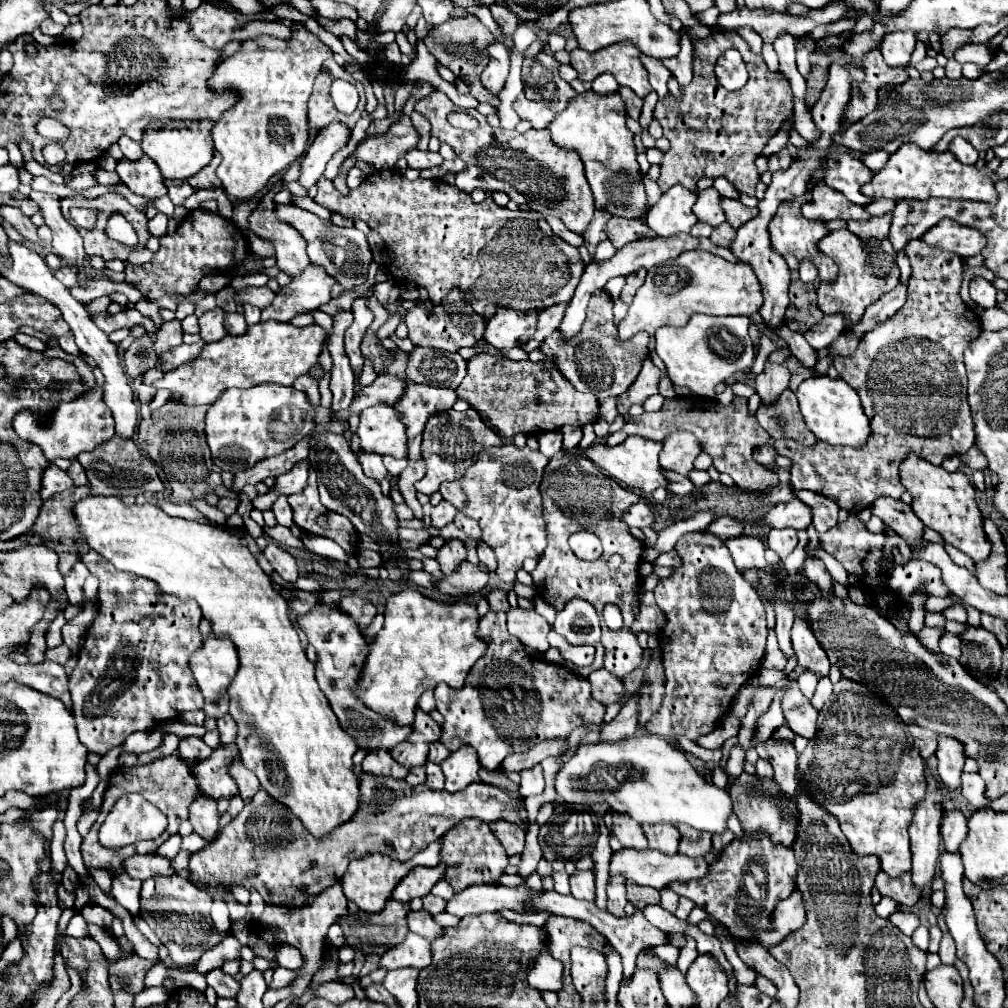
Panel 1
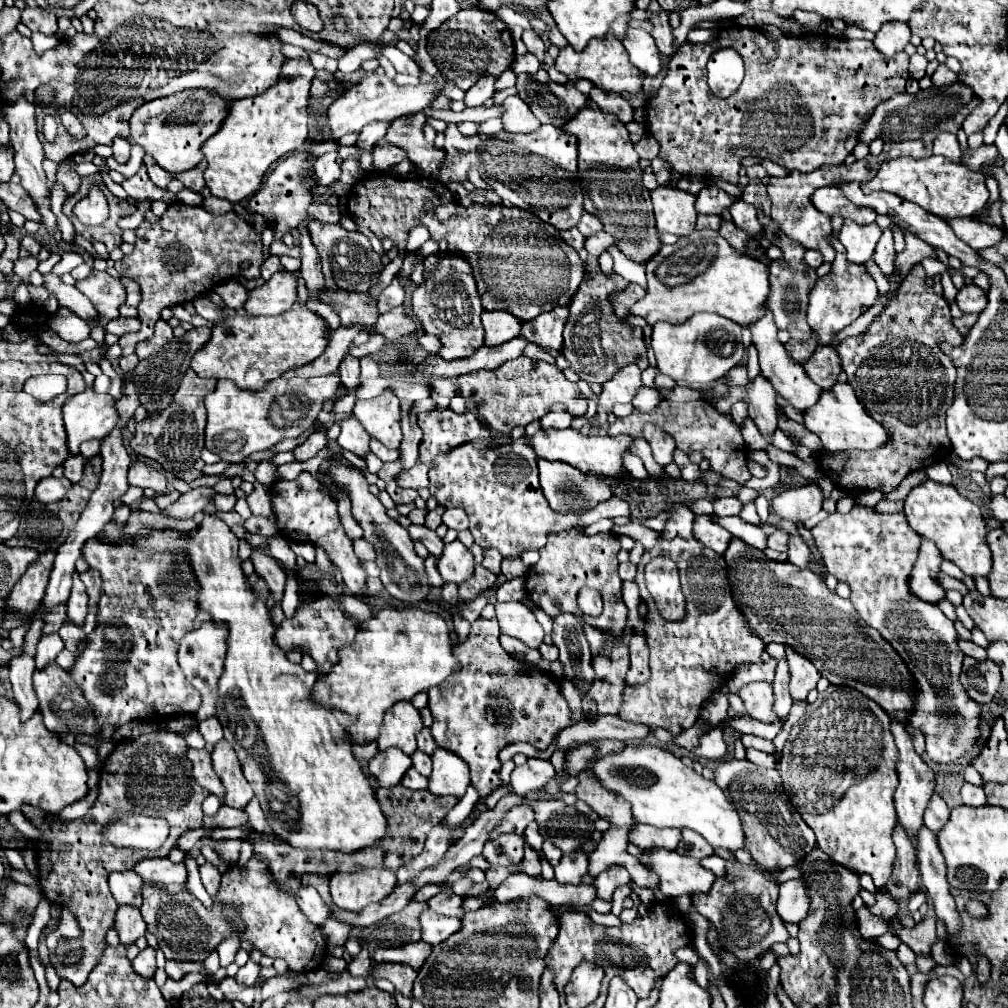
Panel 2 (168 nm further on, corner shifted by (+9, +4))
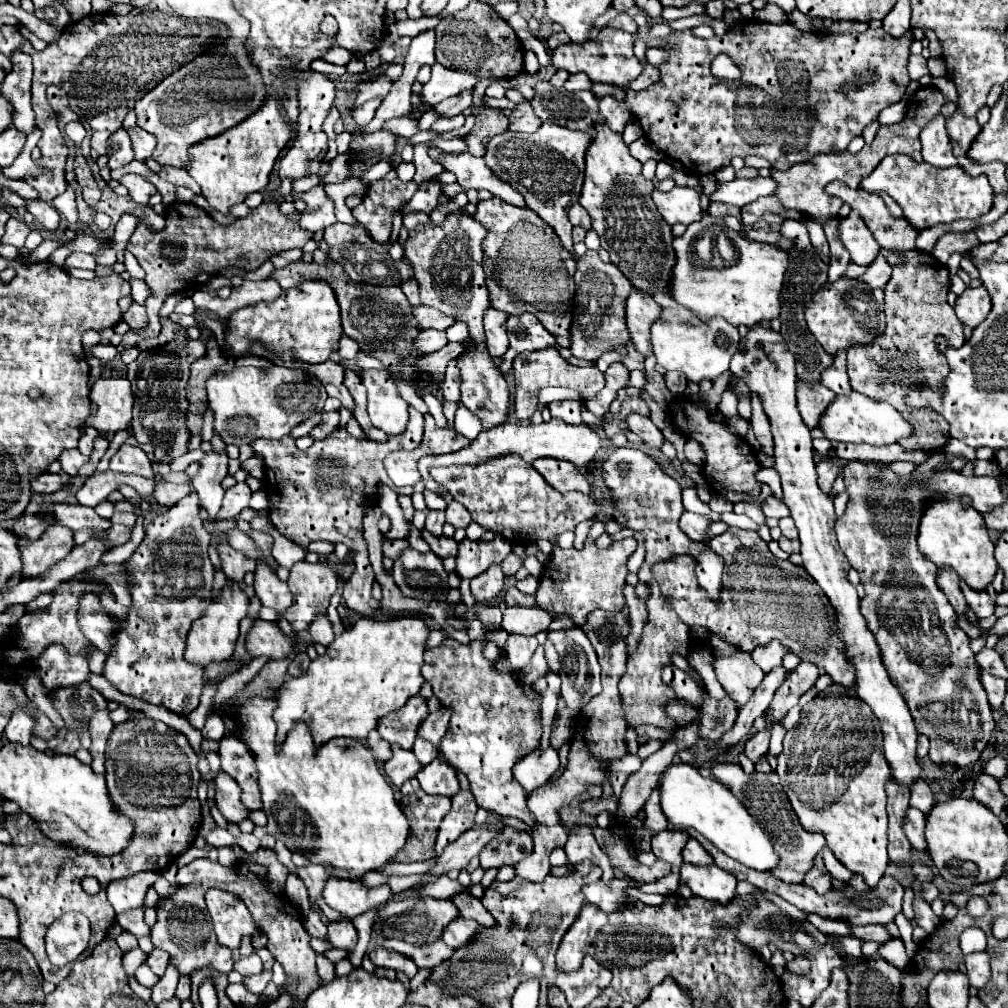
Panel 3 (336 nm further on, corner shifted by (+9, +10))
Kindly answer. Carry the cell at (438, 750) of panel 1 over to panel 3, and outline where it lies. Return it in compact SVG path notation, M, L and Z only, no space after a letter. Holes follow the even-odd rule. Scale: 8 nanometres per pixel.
M439 709L435 713L429 713L429 717L419 725L417 735L437 747L447 731L447 725L449 725L449 709Z

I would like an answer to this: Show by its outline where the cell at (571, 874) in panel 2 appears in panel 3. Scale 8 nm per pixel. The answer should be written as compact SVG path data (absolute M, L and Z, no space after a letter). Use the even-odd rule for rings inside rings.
M581 827L581 829L573 829L569 831L569 839L565 843L565 853L571 865L577 865L585 859L593 861L595 865L599 865L603 871L602 880L605 883L611 882L614 876L614 869L607 859L607 855L601 851L601 847L597 845L593 833L589 827Z

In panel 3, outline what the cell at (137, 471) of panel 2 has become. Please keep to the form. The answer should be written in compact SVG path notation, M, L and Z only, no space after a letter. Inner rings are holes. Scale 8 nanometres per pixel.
M155 475L155 479L157 479L157 485L155 485L153 497L161 507L173 507L179 499L183 499L185 495L192 492L191 485L169 483L163 479L163 475Z

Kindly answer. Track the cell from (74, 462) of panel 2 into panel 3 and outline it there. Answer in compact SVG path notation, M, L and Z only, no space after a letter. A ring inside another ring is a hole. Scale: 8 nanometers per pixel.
M69 449L69 451L63 451L63 453L59 455L59 463L61 463L61 467L63 467L63 471L65 471L67 475L75 477L77 471L81 469L81 465L87 463L87 457L81 455L79 449Z

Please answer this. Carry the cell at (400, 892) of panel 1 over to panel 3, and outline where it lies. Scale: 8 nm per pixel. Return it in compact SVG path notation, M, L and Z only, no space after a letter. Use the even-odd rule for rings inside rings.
M459 791L453 795L453 807L451 811L443 817L439 831L437 831L437 841L435 841L435 853L439 855L451 841L455 841L461 833L473 827L475 823L475 813L477 813L477 803L471 791Z

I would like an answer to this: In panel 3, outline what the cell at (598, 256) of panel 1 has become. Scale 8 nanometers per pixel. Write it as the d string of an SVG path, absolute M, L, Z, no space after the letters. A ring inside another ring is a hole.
M653 293L652 297L663 307L659 321L651 327L651 343L653 353L657 357L657 365L667 371L681 371L693 383L699 383L701 379L713 381L729 369L729 361L739 347L739 331L733 325L729 325L721 317L701 321L683 305L675 303L666 293Z

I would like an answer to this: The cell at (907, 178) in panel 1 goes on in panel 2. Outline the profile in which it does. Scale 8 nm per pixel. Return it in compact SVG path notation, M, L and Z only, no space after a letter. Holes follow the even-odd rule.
M897 157L891 161L881 163L877 175L861 185L865 193L871 191L887 191L895 193L907 201L917 203L919 207L927 209L929 213L941 219L953 217L973 217L977 211L983 211L989 199L989 191L985 185L985 177L981 173L973 173L965 169L961 163L951 163L943 157L929 157L929 159L913 159L913 157Z

